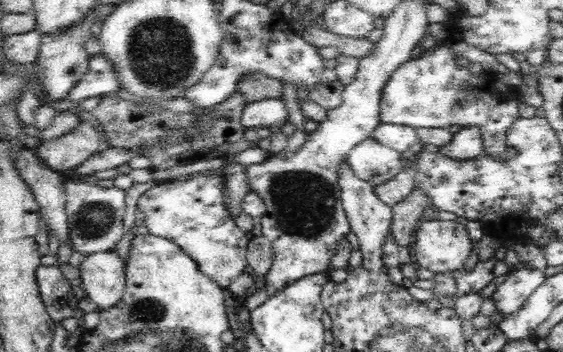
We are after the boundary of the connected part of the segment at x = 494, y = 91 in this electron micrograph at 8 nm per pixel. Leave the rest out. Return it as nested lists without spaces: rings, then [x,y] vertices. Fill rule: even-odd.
[[[438,45],[393,71],[382,89],[380,120],[381,123],[414,128],[479,126],[484,153],[493,158],[502,158],[506,154],[509,126],[521,117],[519,110],[523,102],[517,88],[487,73],[473,76],[468,68],[457,65],[449,46]]]

